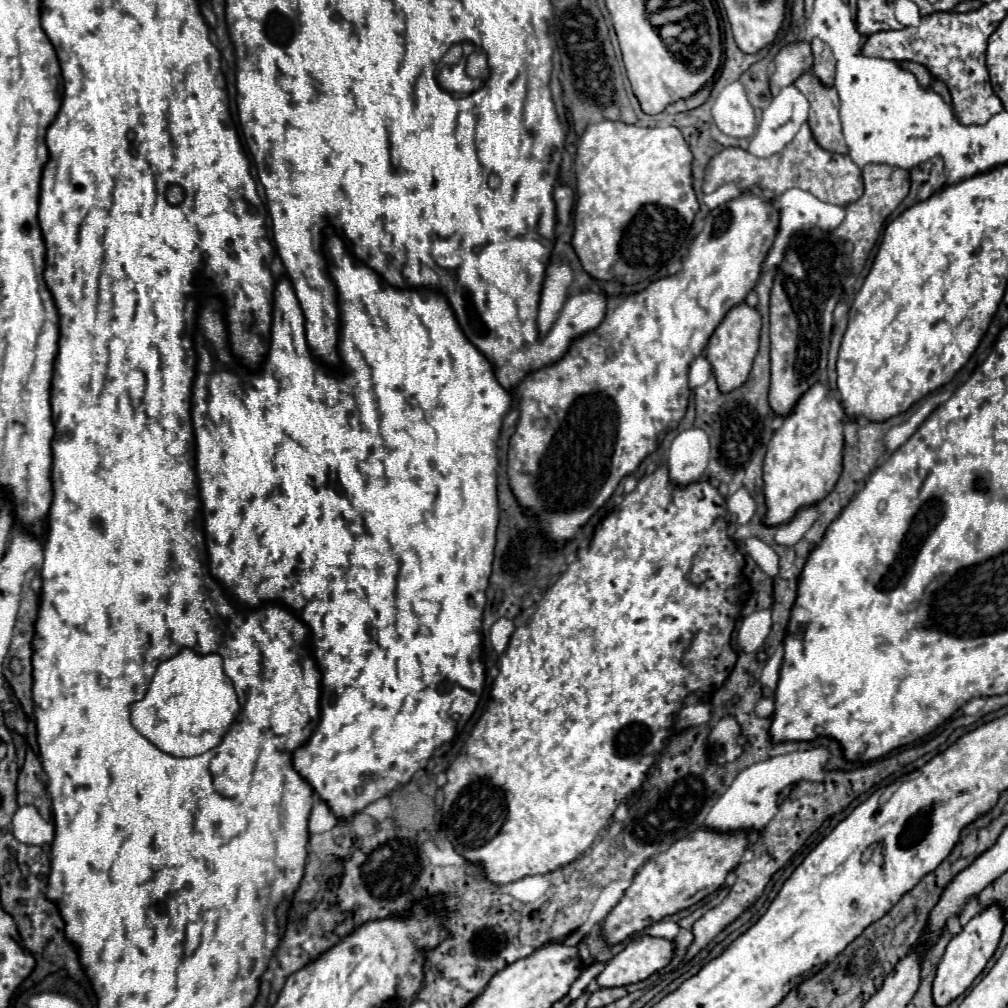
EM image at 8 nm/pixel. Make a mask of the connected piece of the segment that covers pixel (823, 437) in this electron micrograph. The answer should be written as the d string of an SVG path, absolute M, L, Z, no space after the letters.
M824 382L814 384L812 388L808 388L808 392L804 392L804 396L800 396L794 410L784 418L780 430L774 432L774 436L768 444L766 458L764 458L764 496L766 496L766 508L768 508L764 524L768 524L768 526L784 524L800 508L820 502L826 494L830 494L830 490L834 488L834 484L838 482L840 472L842 472L844 420L846 420L844 406L840 404L840 398L832 392L832 388L828 384L824 384Z

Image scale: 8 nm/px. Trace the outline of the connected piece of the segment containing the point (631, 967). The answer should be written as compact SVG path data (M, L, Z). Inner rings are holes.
M638 936L630 940L628 946L610 960L610 964L596 978L596 982L602 988L642 982L654 972L668 966L672 956L674 944L670 940L654 936Z

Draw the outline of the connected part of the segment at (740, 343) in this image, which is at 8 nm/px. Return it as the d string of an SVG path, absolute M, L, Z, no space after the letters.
M746 302L738 304L736 308L732 308L724 320L718 324L718 328L714 330L708 348L706 348L706 356L714 368L716 380L718 380L718 388L720 392L730 392L738 386L742 386L752 370L752 362L754 356L758 352L758 338L760 338L760 312L752 306L748 306Z

